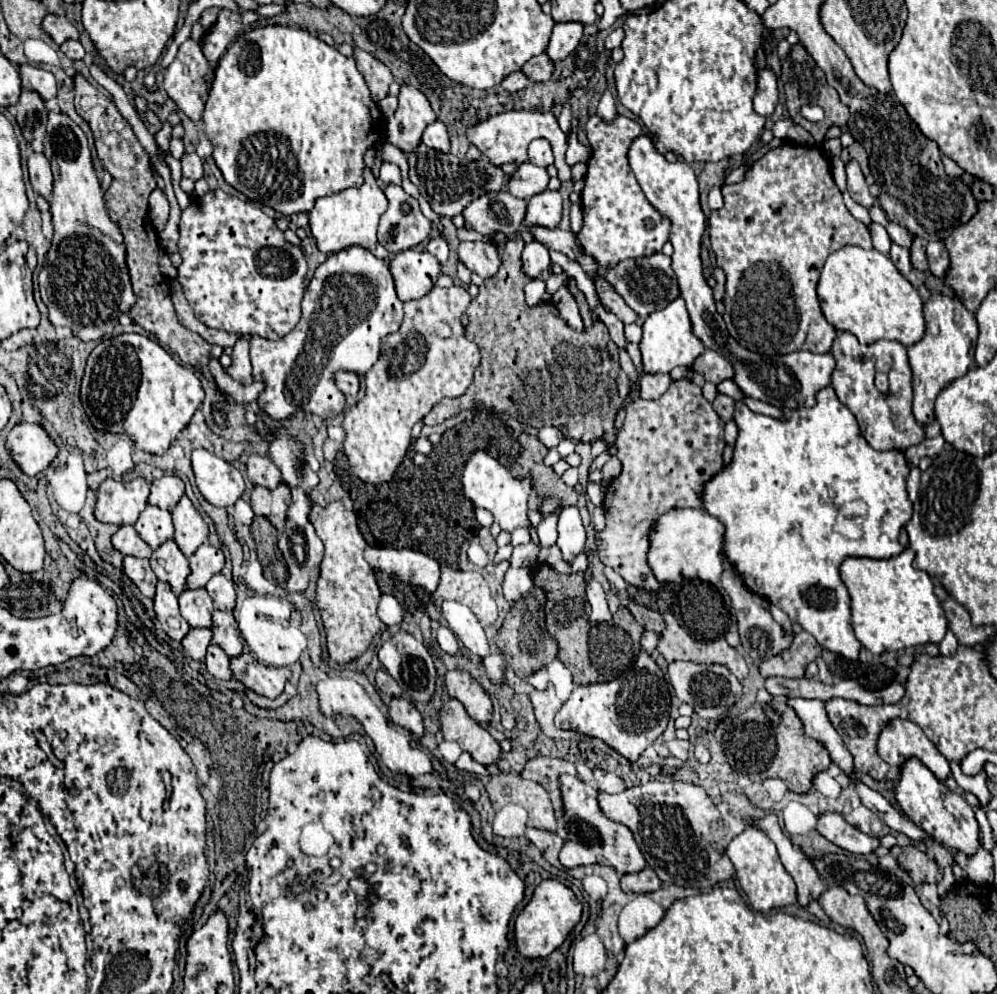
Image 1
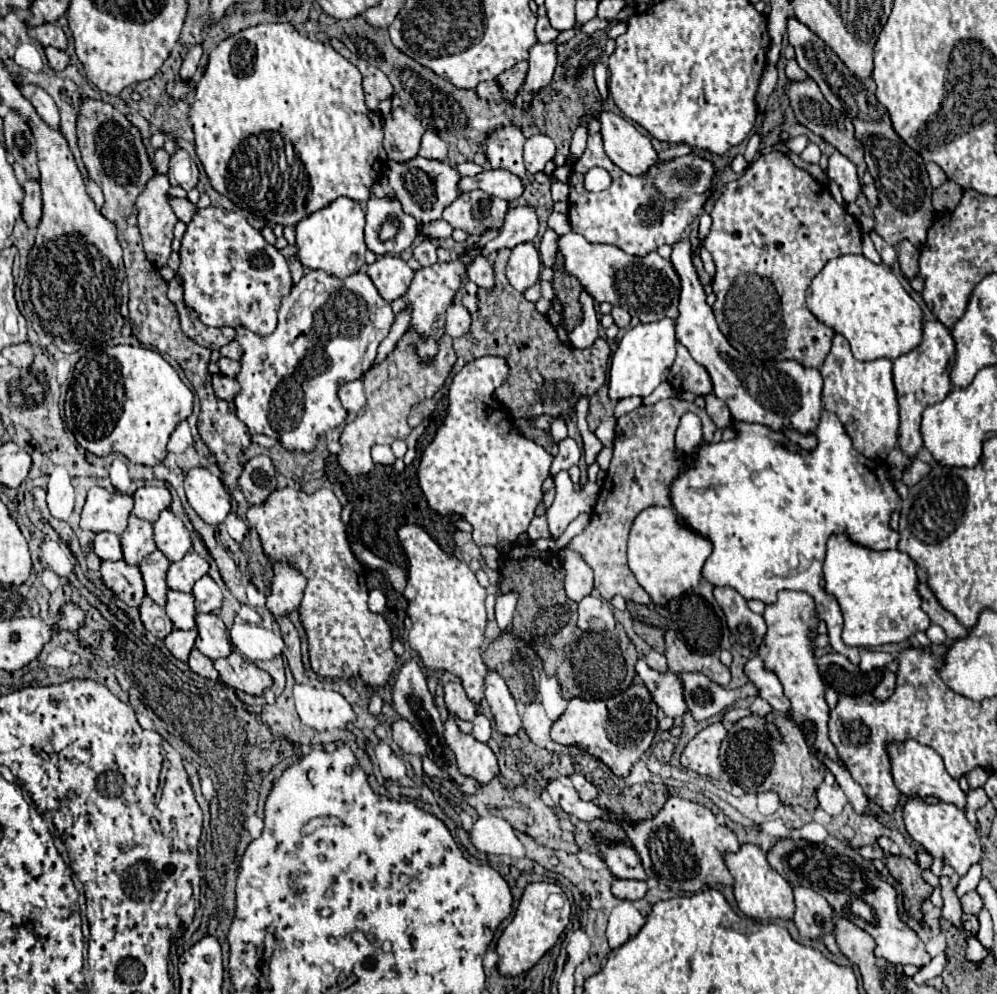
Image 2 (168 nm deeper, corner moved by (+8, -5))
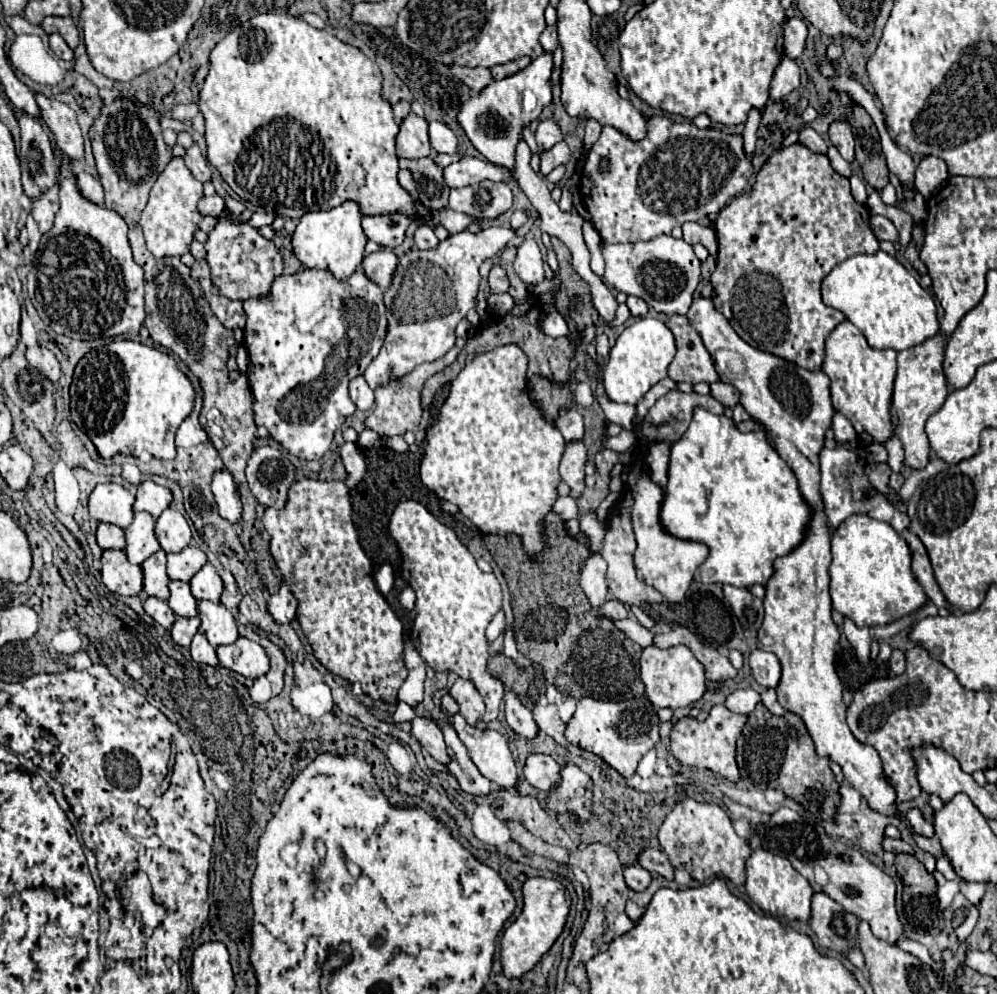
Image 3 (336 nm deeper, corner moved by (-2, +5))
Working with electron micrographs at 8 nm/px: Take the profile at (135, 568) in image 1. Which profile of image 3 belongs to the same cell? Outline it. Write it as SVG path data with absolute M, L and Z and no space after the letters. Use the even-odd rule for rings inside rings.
M122 550L102 552L102 582L106 588L120 596L138 596L142 592L142 568L126 560Z

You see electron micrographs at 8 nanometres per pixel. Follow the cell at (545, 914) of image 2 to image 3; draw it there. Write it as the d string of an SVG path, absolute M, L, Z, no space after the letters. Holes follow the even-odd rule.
M528 878L522 886L522 894L524 894L524 908L520 916L514 920L514 924L510 924L504 930L500 942L500 960L506 978L520 978L540 962L540 958L562 934L562 928L570 912L570 896L566 894L564 886L558 880Z

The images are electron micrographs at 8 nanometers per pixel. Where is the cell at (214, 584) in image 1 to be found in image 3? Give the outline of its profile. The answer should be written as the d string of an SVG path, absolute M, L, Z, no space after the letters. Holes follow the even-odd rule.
M206 562L190 580L190 590L196 600L210 600L218 602L222 594L222 578L218 576L216 568Z

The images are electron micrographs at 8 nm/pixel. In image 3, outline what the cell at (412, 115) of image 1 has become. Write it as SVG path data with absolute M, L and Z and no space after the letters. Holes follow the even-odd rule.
M410 112L400 124L400 132L396 134L396 154L398 158L418 160L432 154L428 142L428 122L414 112Z

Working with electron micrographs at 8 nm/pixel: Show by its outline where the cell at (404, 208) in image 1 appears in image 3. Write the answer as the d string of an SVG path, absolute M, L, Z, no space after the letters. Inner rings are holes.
M402 214L362 216L362 230L368 240L384 248L396 248L404 242L404 232L412 220Z

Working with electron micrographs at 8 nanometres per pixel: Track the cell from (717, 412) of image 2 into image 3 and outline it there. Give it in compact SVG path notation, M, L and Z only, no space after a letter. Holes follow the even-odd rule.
M722 380L710 384L710 394L712 394L718 402L722 402L724 406L728 406L728 408L734 408L734 406L738 404L738 400L740 400L740 392L738 392L732 384L726 384L726 382L722 382Z

